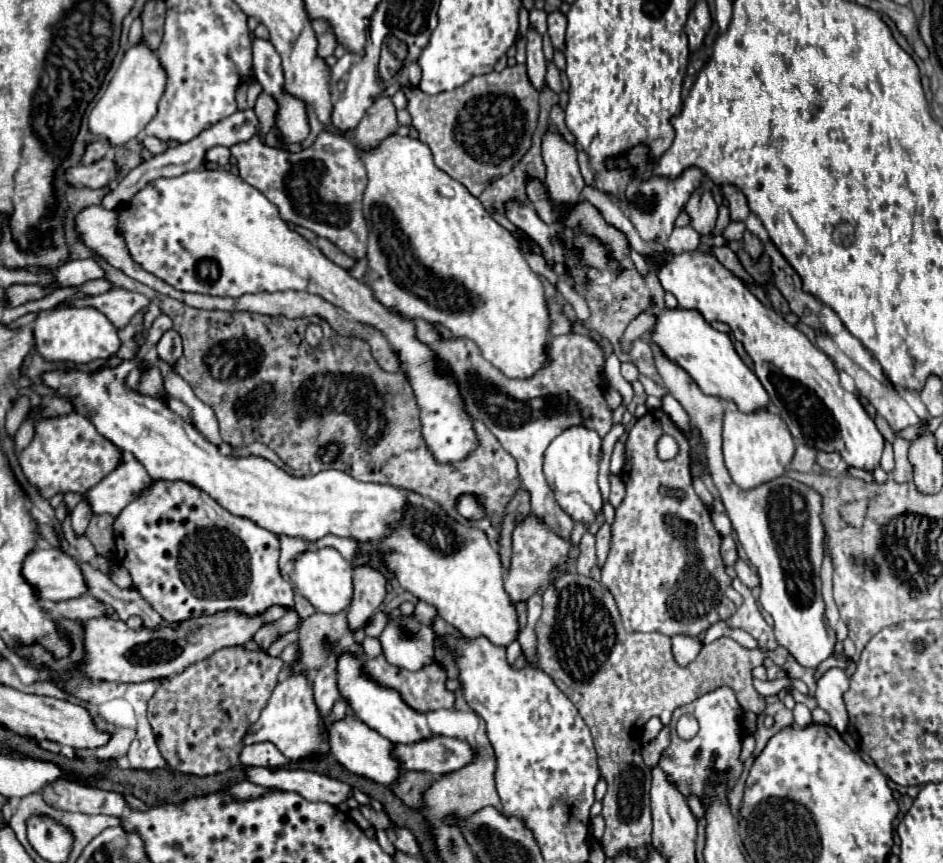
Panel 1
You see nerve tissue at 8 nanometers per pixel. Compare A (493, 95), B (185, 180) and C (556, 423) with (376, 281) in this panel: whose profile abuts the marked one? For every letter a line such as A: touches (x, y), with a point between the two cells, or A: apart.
A: touches (446, 172)
B: touches (374, 294)
C: touches (499, 368)

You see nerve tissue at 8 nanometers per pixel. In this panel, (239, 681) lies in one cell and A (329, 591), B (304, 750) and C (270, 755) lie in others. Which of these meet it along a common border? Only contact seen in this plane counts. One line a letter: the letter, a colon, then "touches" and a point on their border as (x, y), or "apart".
A: apart
B: touches (259, 713)
C: touches (239, 754)

